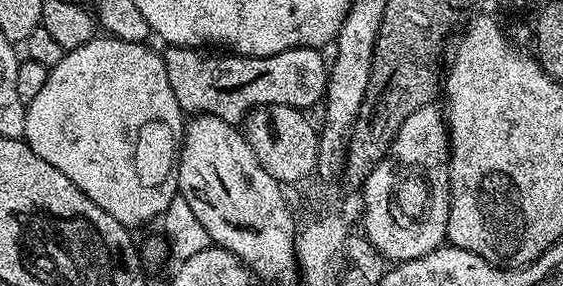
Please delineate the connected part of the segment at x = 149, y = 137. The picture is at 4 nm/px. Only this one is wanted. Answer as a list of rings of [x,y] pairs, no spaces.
[[[97,36],[77,48],[66,51],[61,61],[48,69],[45,88],[41,88],[41,92],[37,92],[37,96],[33,96],[33,100],[26,103],[25,106],[27,115],[25,116],[23,138],[27,146],[33,148],[33,152],[37,152],[37,156],[41,156],[41,160],[61,168],[61,172],[65,172],[65,176],[69,176],[69,180],[73,180],[73,184],[77,184],[77,188],[81,188],[81,192],[85,192],[85,196],[89,196],[89,200],[93,200],[101,208],[105,208],[105,212],[109,212],[109,216],[113,216],[113,220],[117,220],[122,226],[128,228],[143,226],[146,222],[153,221],[155,217],[158,219],[163,216],[169,208],[170,202],[177,195],[177,167],[181,131],[185,126],[185,112],[177,104],[177,96],[173,96],[173,88],[169,88],[169,76],[165,72],[162,53],[158,49],[150,50],[149,47],[150,45],[141,42],[126,42],[110,36]]]

